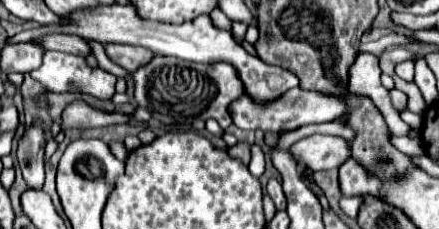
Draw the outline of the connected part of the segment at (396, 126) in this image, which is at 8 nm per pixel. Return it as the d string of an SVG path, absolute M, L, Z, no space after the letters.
M360 53L354 61L354 65L350 67L348 89L358 95L368 95L374 101L374 105L382 111L392 135L406 135L408 137L412 131L416 131L416 135L422 137L422 127L412 129L410 125L406 125L400 119L400 113L392 107L392 103L388 99L388 91L380 83L380 73L382 71L378 67L378 57L372 53Z

